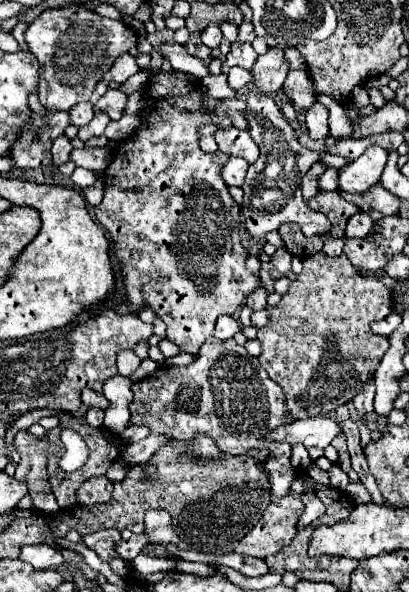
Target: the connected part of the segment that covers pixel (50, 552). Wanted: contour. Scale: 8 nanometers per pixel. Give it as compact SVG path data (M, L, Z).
M25 545L19 555L21 561L33 565L35 569L51 569L59 565L61 561L57 557L59 557L57 549L49 545Z

